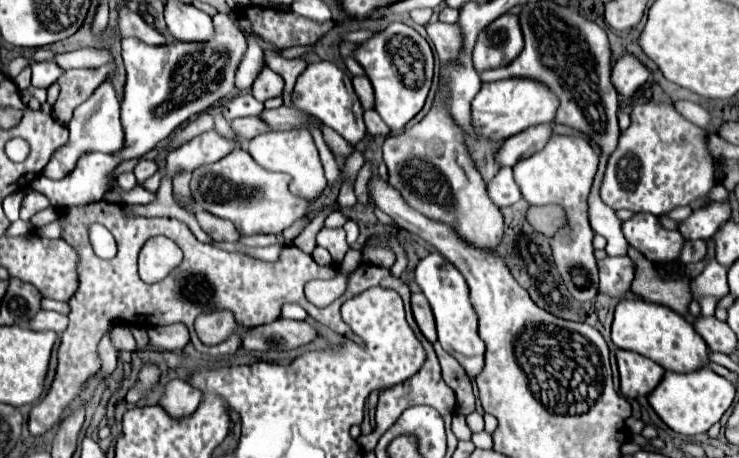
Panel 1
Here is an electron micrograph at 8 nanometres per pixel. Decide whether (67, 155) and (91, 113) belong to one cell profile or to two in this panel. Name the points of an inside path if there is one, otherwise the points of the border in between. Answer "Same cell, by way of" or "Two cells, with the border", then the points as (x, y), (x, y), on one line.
Same cell, by way of (77, 132)

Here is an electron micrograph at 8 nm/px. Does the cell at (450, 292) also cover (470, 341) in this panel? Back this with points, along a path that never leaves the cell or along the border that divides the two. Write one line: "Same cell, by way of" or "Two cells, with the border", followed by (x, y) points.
Same cell, by way of (458, 318)

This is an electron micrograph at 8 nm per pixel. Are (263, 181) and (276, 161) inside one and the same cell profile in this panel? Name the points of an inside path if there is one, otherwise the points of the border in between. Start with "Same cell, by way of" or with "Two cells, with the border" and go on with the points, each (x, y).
Two cells, with the border (245, 147), (250, 156), (263, 169), (290, 175), (290, 192), (294, 196), (309, 200), (311, 203)

